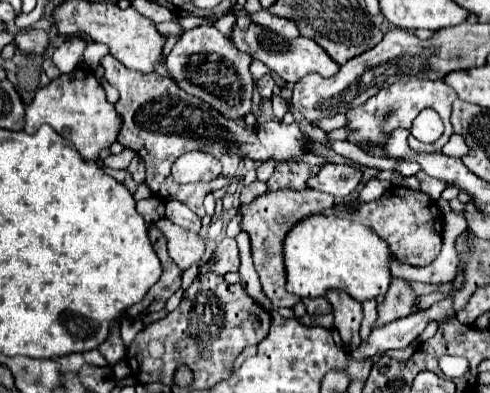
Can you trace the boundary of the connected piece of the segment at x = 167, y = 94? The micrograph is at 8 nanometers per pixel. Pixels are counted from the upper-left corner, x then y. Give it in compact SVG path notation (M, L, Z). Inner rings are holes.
M105 56L101 60L101 66L105 70L105 80L121 94L119 102L115 104L115 110L123 120L117 142L137 152L147 164L147 176L143 184L163 202L179 200L201 218L205 216L205 196L231 182L241 158L249 156L255 160L291 160L293 156L303 156L307 150L303 140L305 134L299 130L297 124L285 126L281 122L265 122L259 124L255 132L245 126L241 118L239 122L227 122L227 118L219 118L219 114L215 114L205 102L199 102L199 98L195 96L183 94L183 90L179 90L179 86L175 86L171 78L129 70L121 62L115 62L115 58L111 56ZM189 150L207 150L215 154L223 164L221 176L211 182L177 184L171 176L171 166L181 154Z

